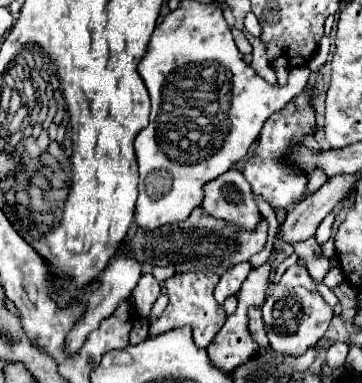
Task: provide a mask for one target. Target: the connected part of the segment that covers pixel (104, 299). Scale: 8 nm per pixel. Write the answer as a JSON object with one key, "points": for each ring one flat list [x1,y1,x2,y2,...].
{"points":[[126,256,114,258,108,270,104,270,100,276,100,288,96,288,88,296,88,312,68,334,66,350,76,352,84,344,88,332,92,332,104,318,108,318,122,300,130,298,134,286,138,284,138,278,140,262]]}

